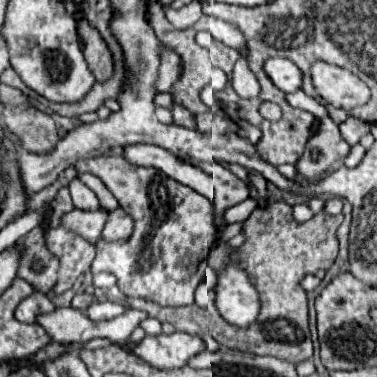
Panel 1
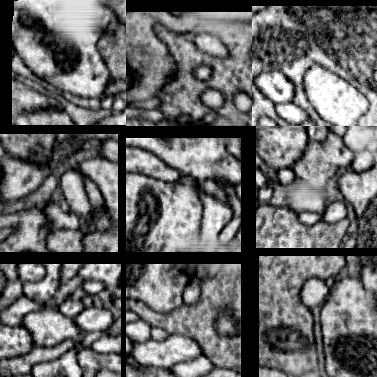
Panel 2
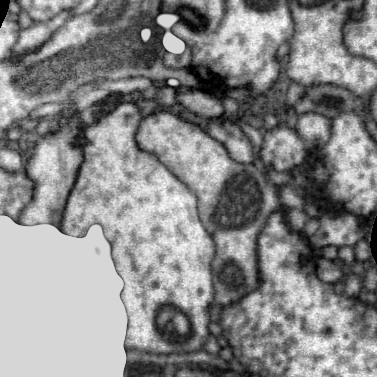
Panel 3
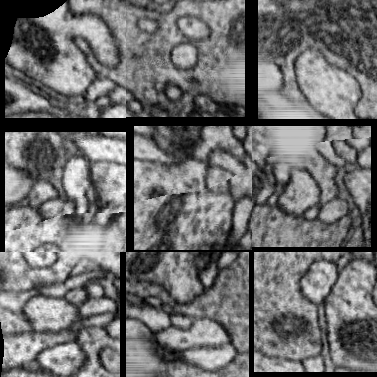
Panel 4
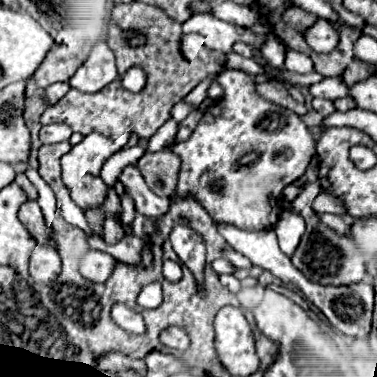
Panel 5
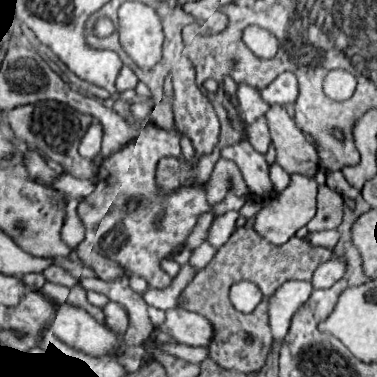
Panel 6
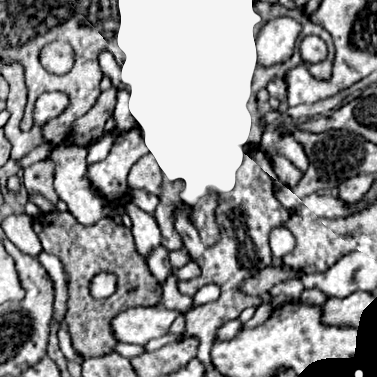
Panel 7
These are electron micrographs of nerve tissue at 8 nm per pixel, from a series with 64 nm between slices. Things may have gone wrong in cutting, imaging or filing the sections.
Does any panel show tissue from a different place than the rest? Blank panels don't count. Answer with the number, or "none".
3

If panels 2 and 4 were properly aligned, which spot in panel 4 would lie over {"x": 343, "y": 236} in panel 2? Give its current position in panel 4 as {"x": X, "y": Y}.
{"x": 344, "y": 232}

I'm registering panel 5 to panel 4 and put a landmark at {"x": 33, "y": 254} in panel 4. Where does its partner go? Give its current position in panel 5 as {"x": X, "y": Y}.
{"x": 369, "y": 156}

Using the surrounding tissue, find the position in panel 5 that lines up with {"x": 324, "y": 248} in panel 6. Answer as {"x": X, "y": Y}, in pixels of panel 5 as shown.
{"x": 53, "y": 124}

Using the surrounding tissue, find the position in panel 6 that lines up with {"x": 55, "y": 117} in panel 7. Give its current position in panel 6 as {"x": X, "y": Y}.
{"x": 328, "y": 143}

